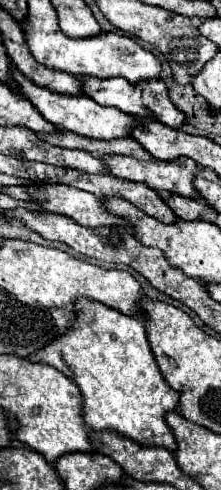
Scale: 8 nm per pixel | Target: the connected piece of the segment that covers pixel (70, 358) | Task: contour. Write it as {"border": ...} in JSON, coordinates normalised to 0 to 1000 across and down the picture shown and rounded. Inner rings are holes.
{"border":[[[344,610],[335,618],[344,651],[308,667],[290,684],[217,700],[199,712],[145,720],[127,729],[136,737],[181,737],[208,745],[253,749],[271,761],[290,761],[317,778],[335,778],[371,798],[371,851],[389,867],[425,880],[507,876],[525,884],[552,884],[588,896],[606,896],[633,908],[670,912],[751,912],[760,920],[796,916],[796,896],[769,880],[769,871],[742,859],[742,847],[805,827],[805,802],[769,794],[769,786],[742,778],[697,724],[679,716],[661,671],[633,651],[606,651],[588,643],[534,639],[516,631],[489,631],[462,618],[425,618],[407,610]]]}

